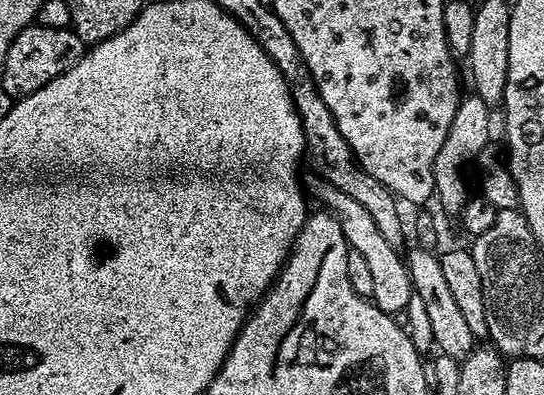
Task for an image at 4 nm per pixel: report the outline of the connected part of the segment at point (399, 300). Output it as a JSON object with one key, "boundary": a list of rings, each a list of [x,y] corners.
{"boundary":[[[308,171],[302,177],[301,183],[303,191],[308,197],[319,196],[320,202],[323,203],[320,205],[337,218],[337,222],[341,226],[341,234],[345,234],[347,239],[348,249],[360,253],[366,259],[366,264],[369,266],[373,278],[373,292],[370,296],[373,303],[382,312],[402,313],[407,307],[409,298],[413,295],[413,289],[411,287],[411,275],[400,251],[393,246],[389,246],[389,242],[385,242],[381,230],[377,230],[377,224],[373,222],[373,218],[365,210],[365,206],[361,206],[361,202],[349,198],[349,194],[337,190],[337,186],[325,182],[313,171]]]}

